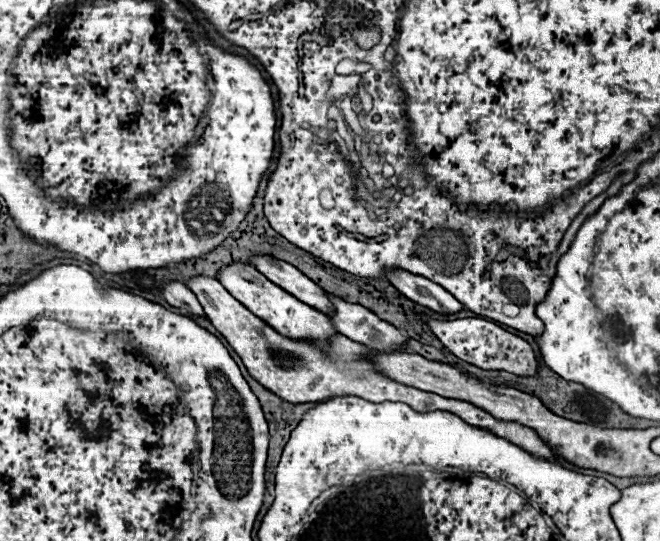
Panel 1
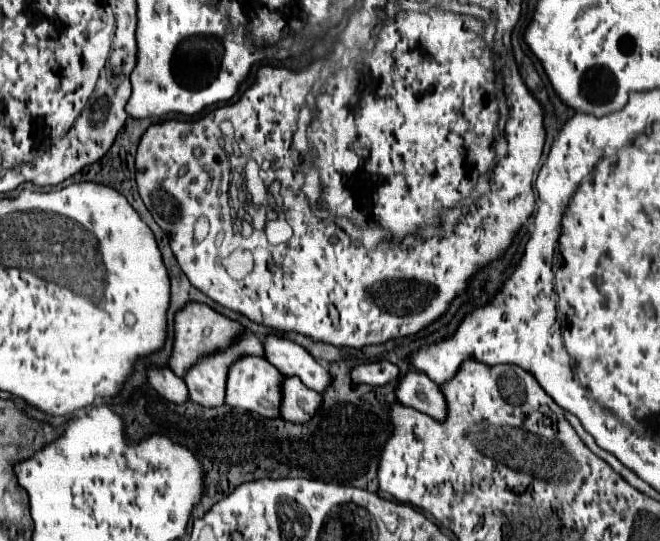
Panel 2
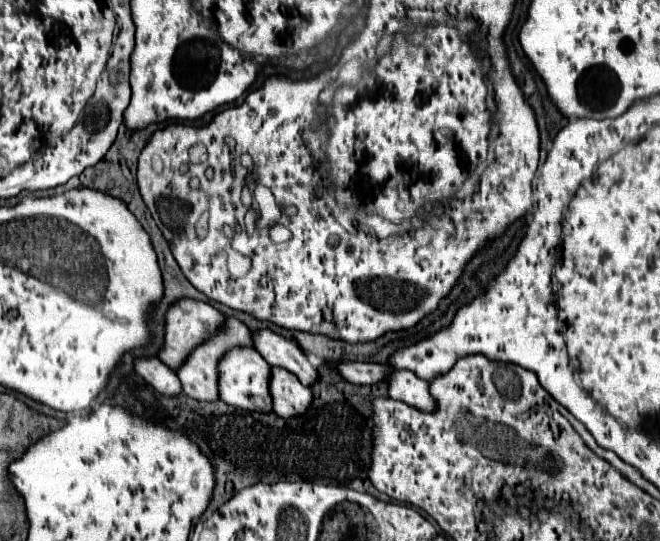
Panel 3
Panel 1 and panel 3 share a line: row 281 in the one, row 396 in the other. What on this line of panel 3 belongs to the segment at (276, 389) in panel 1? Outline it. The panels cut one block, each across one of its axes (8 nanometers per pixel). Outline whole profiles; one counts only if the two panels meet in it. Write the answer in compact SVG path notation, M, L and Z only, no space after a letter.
M226 316L226 322L230 322L230 330L226 330L226 334L218 334L218 338L210 338L210 342L206 342L206 346L198 346L198 350L194 350L194 354L190 354L190 358L186 358L184 366L178 366L176 376L180 378L182 384L182 392L190 398L196 400L216 400L218 398L218 376L216 376L216 364L218 358L222 358L226 354L226 350L234 348L234 346L252 346L250 340L250 330L232 316Z

